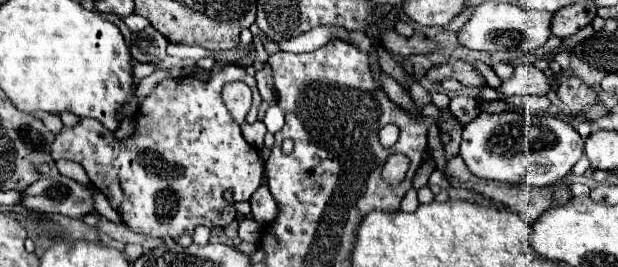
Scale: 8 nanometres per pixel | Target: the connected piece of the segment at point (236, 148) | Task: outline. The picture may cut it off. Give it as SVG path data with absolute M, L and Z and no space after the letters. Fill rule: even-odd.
M228 64L222 70L212 70L204 80L200 78L170 78L160 82L152 94L140 104L140 114L136 116L136 132L130 140L116 140L110 130L92 118L82 118L78 126L64 128L54 144L52 158L74 160L82 164L90 182L108 198L110 206L118 212L122 222L146 236L156 238L178 238L184 232L194 232L198 226L228 226L236 218L236 202L250 200L262 182L264 164L254 146L250 146L240 130L240 124L230 116L222 100L222 88L228 82L246 82L252 88L254 102L252 110L246 114L246 122L256 122L258 106L262 102L256 80L246 74L246 70ZM226 194L232 194L232 200L226 200Z

